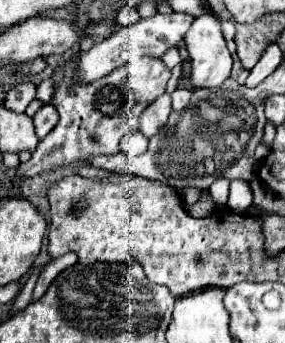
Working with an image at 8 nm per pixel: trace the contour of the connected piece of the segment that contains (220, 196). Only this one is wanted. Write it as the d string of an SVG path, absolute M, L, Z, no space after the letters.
M216 179L212 183L212 187L208 189L208 193L214 199L214 203L218 203L218 205L226 203L226 199L228 199L228 179Z

